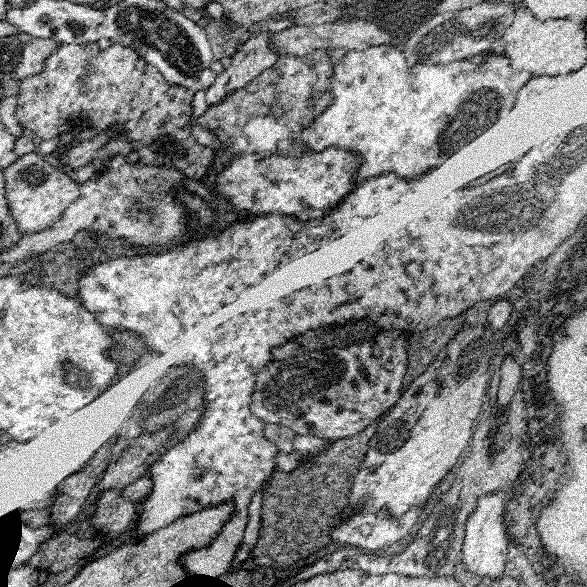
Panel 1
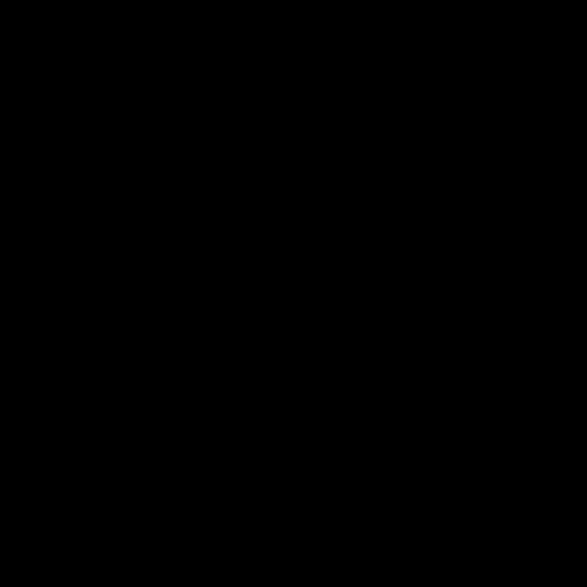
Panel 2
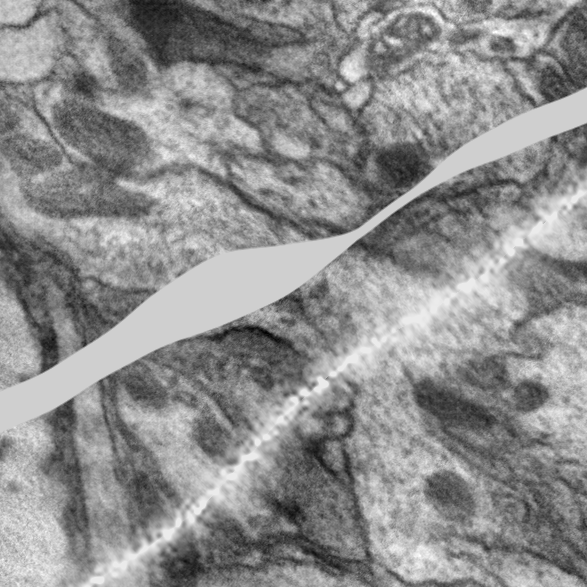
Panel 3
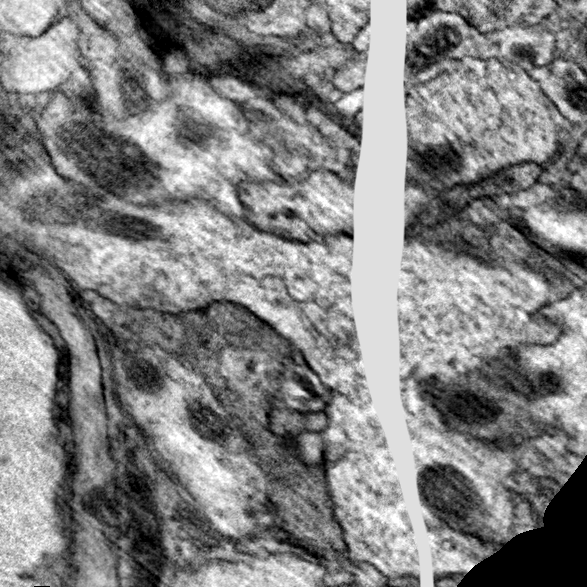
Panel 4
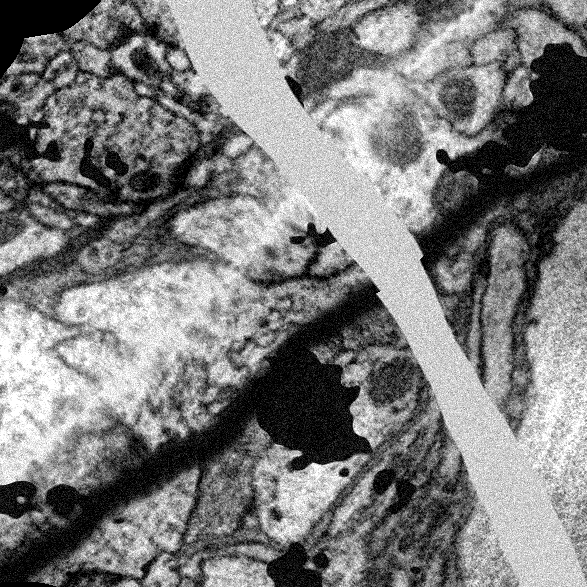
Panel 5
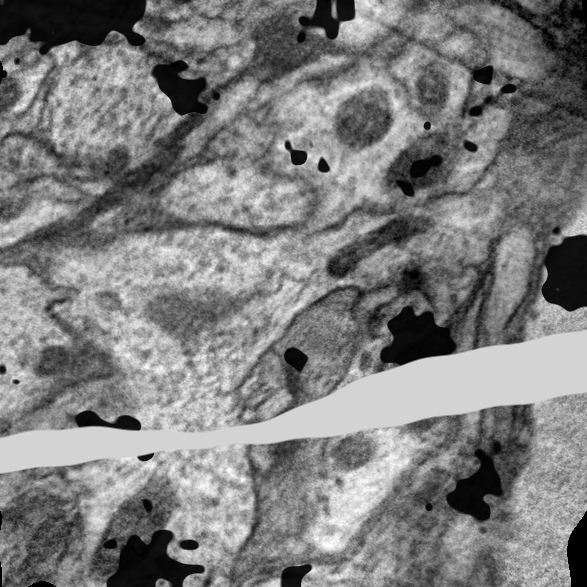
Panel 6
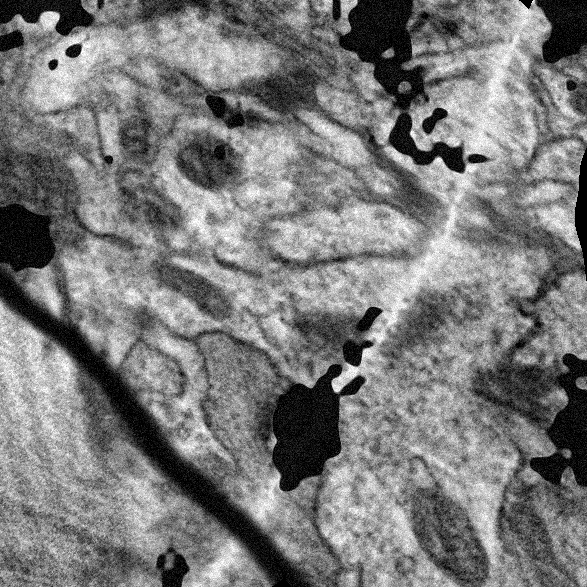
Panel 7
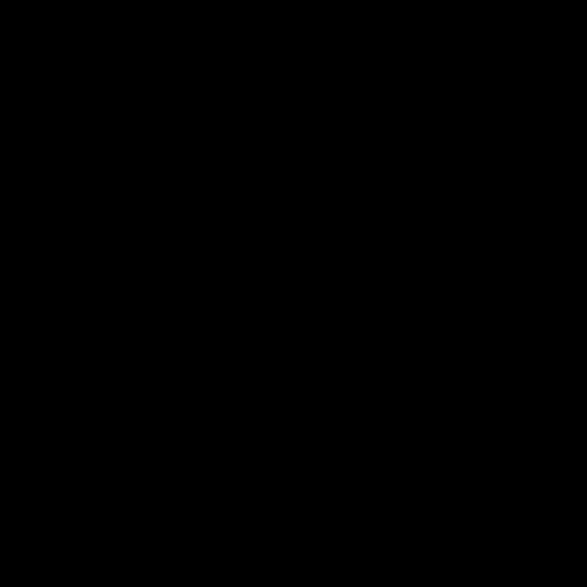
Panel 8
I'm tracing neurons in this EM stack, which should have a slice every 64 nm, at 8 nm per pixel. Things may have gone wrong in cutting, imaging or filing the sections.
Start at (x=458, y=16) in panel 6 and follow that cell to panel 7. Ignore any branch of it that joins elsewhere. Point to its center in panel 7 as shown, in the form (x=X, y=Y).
(x=198, y=39)

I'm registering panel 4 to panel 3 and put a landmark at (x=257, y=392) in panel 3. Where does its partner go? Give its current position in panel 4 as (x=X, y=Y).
(x=241, y=372)

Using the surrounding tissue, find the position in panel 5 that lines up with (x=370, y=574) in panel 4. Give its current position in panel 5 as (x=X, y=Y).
(x=160, y=566)

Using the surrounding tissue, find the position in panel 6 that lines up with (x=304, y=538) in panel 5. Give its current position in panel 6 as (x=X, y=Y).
(x=354, y=548)

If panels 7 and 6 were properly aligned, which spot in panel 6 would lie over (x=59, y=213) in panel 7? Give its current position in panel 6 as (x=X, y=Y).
(x=499, y=169)

